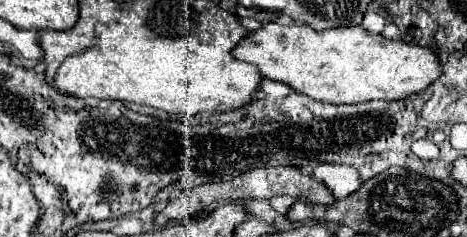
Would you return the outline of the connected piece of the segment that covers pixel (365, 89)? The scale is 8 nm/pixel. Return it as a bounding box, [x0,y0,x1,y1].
[232,22,440,104]

